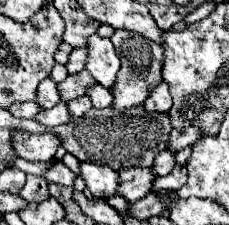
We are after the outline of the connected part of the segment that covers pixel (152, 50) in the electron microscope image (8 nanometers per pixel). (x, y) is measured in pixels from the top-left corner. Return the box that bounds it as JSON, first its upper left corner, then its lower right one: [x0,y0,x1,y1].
[111,30,163,110]

